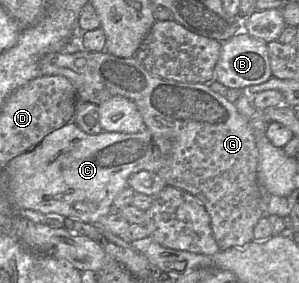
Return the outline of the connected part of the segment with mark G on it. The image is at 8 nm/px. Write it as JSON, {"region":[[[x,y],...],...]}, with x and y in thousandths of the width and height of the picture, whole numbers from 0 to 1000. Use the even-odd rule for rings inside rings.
{"region":[[[204,180],[144,198],[130,237],[140,269],[204,265],[231,279],[271,346],[294,364],[331,375],[378,339],[408,339],[445,357],[492,459],[572,505],[555,580],[522,615],[559,657],[635,682],[682,724],[706,770],[712,834],[736,883],[816,873],[849,848],[849,806],[890,760],[876,664],[863,650],[866,537],[833,424],[796,396],[776,360],[712,322],[696,297],[595,290],[515,269],[452,198],[401,205],[351,180]]]}

